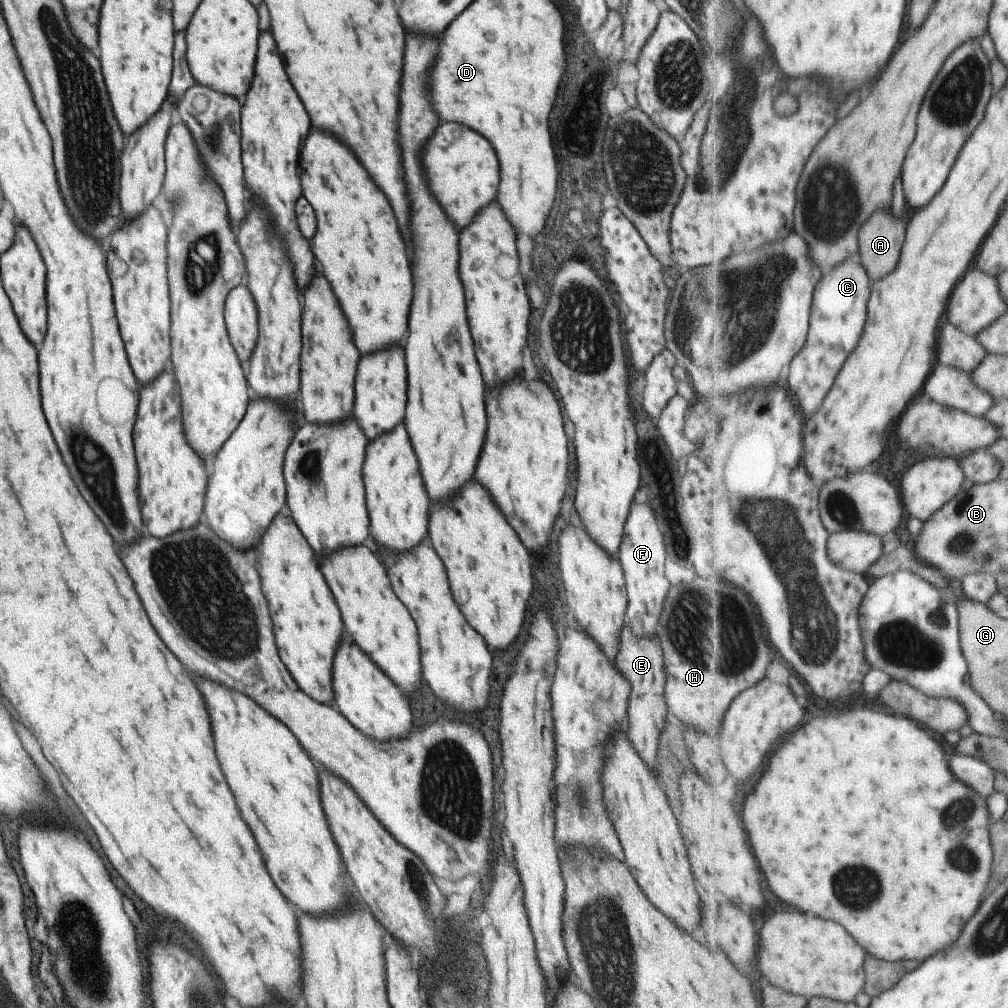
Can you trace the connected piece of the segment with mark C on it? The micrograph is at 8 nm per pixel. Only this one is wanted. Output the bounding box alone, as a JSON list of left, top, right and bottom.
[787,255,872,416]

